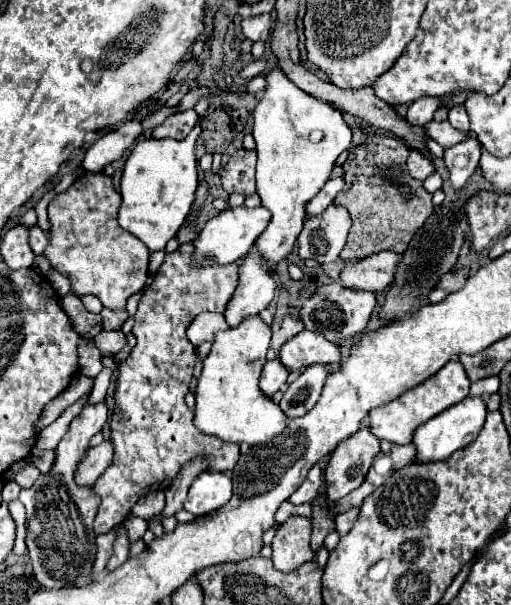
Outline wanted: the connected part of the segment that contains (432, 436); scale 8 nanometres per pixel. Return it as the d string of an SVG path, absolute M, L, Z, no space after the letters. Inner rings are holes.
M467 397L461 403L445 409L441 415L429 419L427 423L423 423L421 427L417 427L413 431L413 441L411 443L417 449L417 455L415 455L415 461L413 463L433 463L433 461L439 461L439 459L443 461L453 451L463 449L481 431L483 423L485 423L485 415L487 415L485 401L481 397L475 397L475 399L473 397Z

